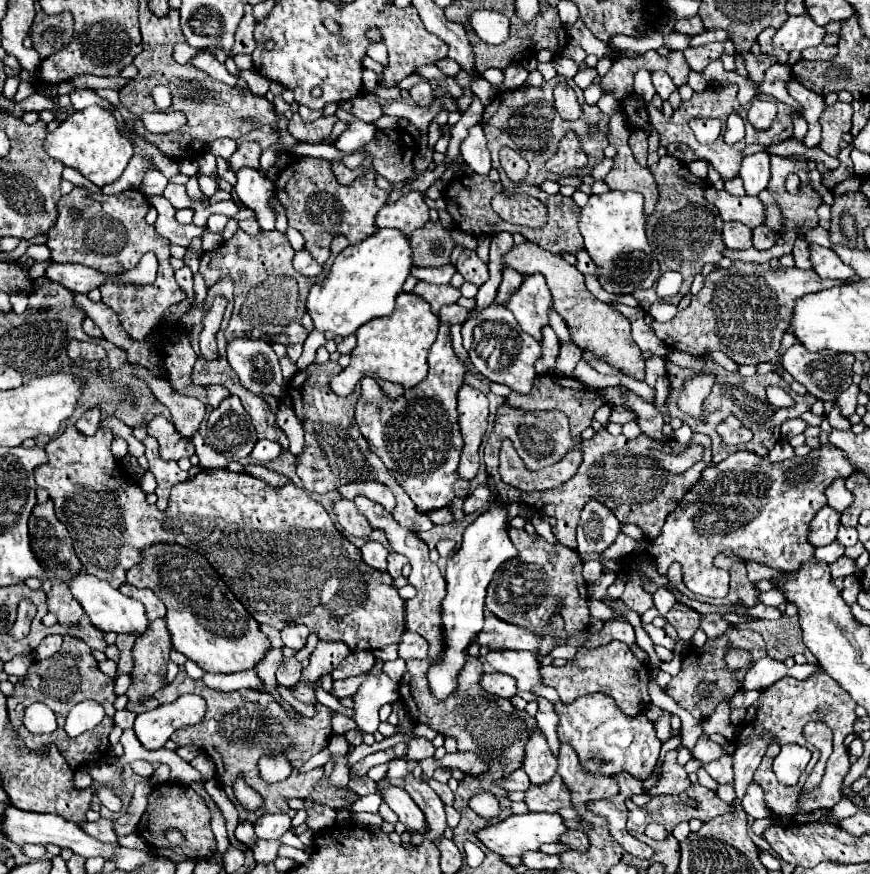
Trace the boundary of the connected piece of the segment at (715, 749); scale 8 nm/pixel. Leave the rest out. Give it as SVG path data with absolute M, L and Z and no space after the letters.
M705 733L699 737L699 741L697 741L695 749L693 749L693 757L699 759L701 763L711 763L711 761L715 761L715 759L719 759L723 755L727 755L723 745L713 743Z

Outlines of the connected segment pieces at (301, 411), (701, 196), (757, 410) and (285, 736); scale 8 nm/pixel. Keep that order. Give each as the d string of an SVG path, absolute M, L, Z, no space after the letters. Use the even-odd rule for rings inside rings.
M327 361L321 365L311 363L307 369L297 371L289 383L295 415L305 429L305 451L301 457L297 457L297 475L301 477L303 487L323 495L327 491L337 491L349 481L375 479L379 483L385 483L397 497L397 507L393 511L393 517L397 523L401 523L401 527L407 527L411 531L421 531L421 527L433 527L429 517L417 511L415 503L409 499L403 487L389 475L383 461L369 449L365 437L359 433L355 417L353 417L355 403L359 399L359 387L349 397L339 397L331 391L329 383L341 371L343 367L337 361Z
M665 155L665 157L659 159L657 165L649 167L649 171L657 179L659 201L655 205L653 215L647 217L647 239L653 247L653 255L659 261L661 273L675 269L683 275L681 291L673 297L663 299L667 303L677 305L681 301L681 297L689 293L689 287L691 287L695 275L707 263L719 263L725 257L723 251L727 247L725 247L723 237L721 237L723 219L721 219L717 207L713 207L713 203L709 203L705 199L707 181L695 177L685 167L685 163L681 163L679 159L671 157L671 155Z
M667 361L667 377L669 377L669 381L671 381L671 389L669 389L669 413L671 413L671 417L679 417L683 423L689 423L695 433L707 433L707 435L713 439L713 459L711 459L711 463L719 463L719 461L727 459L731 453L735 453L735 451L739 451L739 449L741 449L741 451L753 451L753 453L757 453L757 455L767 455L767 453L773 449L773 445L777 443L777 439L779 439L779 435L771 435L771 433L779 433L779 427L781 427L783 421L801 417L801 415L803 415L807 409L811 409L811 405L817 401L817 397L813 397L813 395L797 395L797 393L793 393L791 387L789 387L777 373L773 373L773 371L769 371L767 375L741 377L739 373L731 373L731 371L725 371L723 367L715 365L715 375L717 375L717 377L715 377L713 391L711 391L711 393L707 395L707 399L703 401L703 415L701 415L701 419L697 419L697 417L691 417L691 415L683 413L683 411L677 407L677 397L679 397L679 393L681 393L681 389L683 389L685 381L693 377L693 371L691 371L691 369L677 367L677 365L673 365L673 363ZM771 385L777 385L777 387L781 387L783 391L787 391L787 393L795 399L795 405L793 405L793 407L785 407L785 409L773 407L773 405L767 401L767 395L765 395L767 387L771 387ZM729 415L735 415L745 427L749 427L749 429L753 431L753 439L751 439L749 443L745 443L743 447L737 445L737 447L729 449L729 447L719 439L719 435L717 435L717 425L719 425L725 417L729 417Z
M179 673L175 677L175 681L167 687L163 687L153 694L160 704L171 703L177 697L185 695L185 693L195 693L201 695L207 701L207 717L205 723L182 727L171 735L171 741L177 745L195 745L205 749L205 753L215 761L217 765L217 781L221 783L223 791L227 793L227 797L231 799L231 803L235 805L237 813L239 813L239 823L249 821L254 824L261 816L270 813L287 813L289 799L307 799L313 789L317 787L317 783L323 777L323 767L317 767L313 771L301 773L301 767L307 759L311 759L317 751L325 749L329 739L333 737L333 727L331 727L331 719L333 719L333 711L321 703L315 705L315 715L313 717L303 717L301 713L293 713L293 717L287 713L287 709L277 703L273 699L273 695L263 693L263 691L255 691L255 689L239 689L239 691L231 691L231 693L221 693L215 689L209 689L201 679L193 681L189 675ZM273 755L283 755L291 761L293 765L293 773L291 777L287 777L287 781L277 783L277 785L269 785L261 779L259 775L259 759L261 757L273 757ZM243 773L245 781L259 791L261 795L265 795L265 807L261 810L247 811L235 799L233 795L233 779Z

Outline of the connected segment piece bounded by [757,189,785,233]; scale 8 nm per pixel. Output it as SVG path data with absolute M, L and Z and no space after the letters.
M765 189L763 193L759 193L757 197L765 203L765 209L767 209L765 225L767 225L767 227L771 227L771 229L775 229L777 233L781 233L781 231L785 229L785 221L783 221L783 215L781 215L781 209L779 209L779 205L777 205L775 197L773 197L767 189Z

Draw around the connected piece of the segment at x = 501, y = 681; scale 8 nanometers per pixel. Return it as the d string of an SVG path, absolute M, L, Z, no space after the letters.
M485 673L481 677L481 687L487 691L487 693L493 693L497 697L505 697L505 699L511 699L517 689L515 689L515 679L505 675L505 673Z

